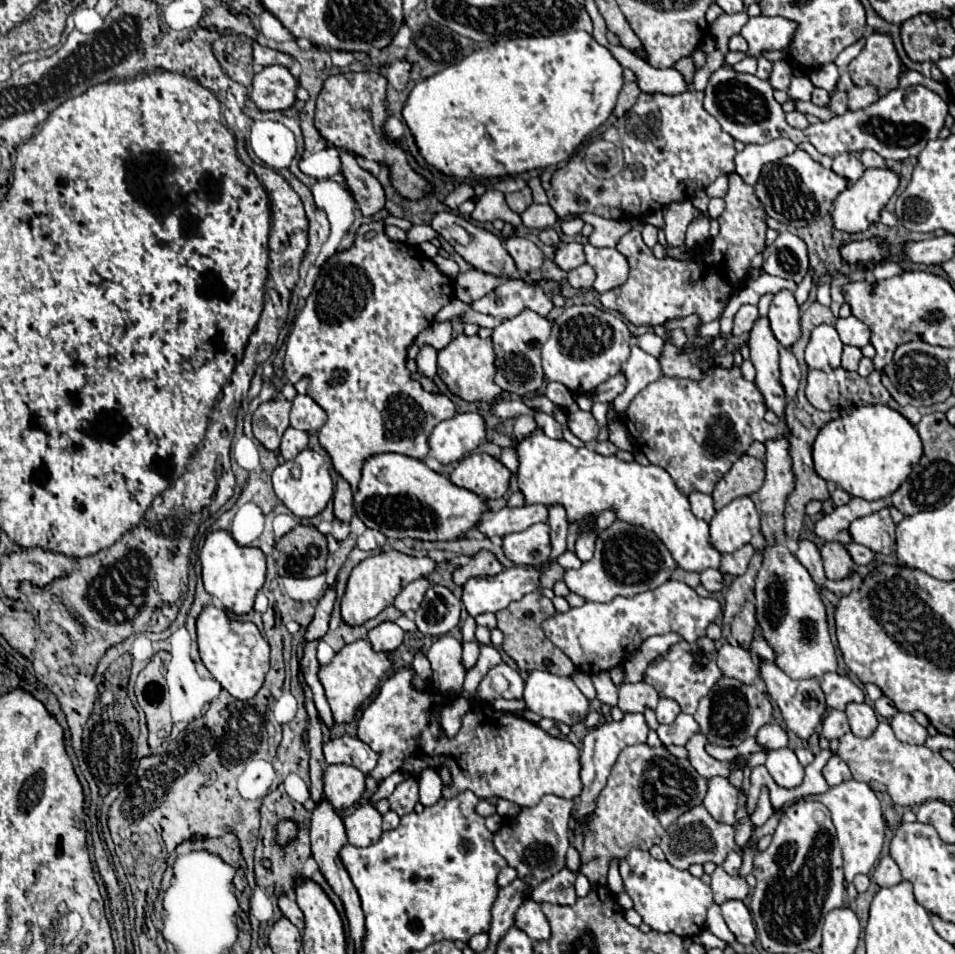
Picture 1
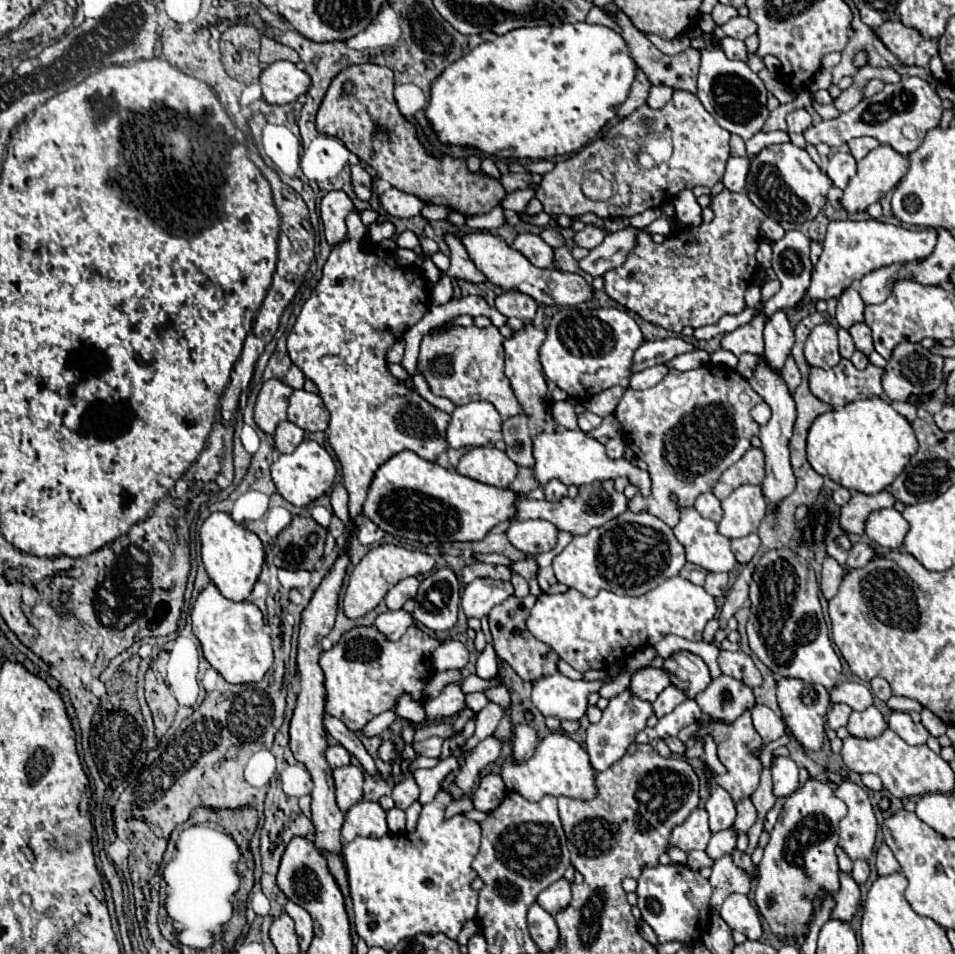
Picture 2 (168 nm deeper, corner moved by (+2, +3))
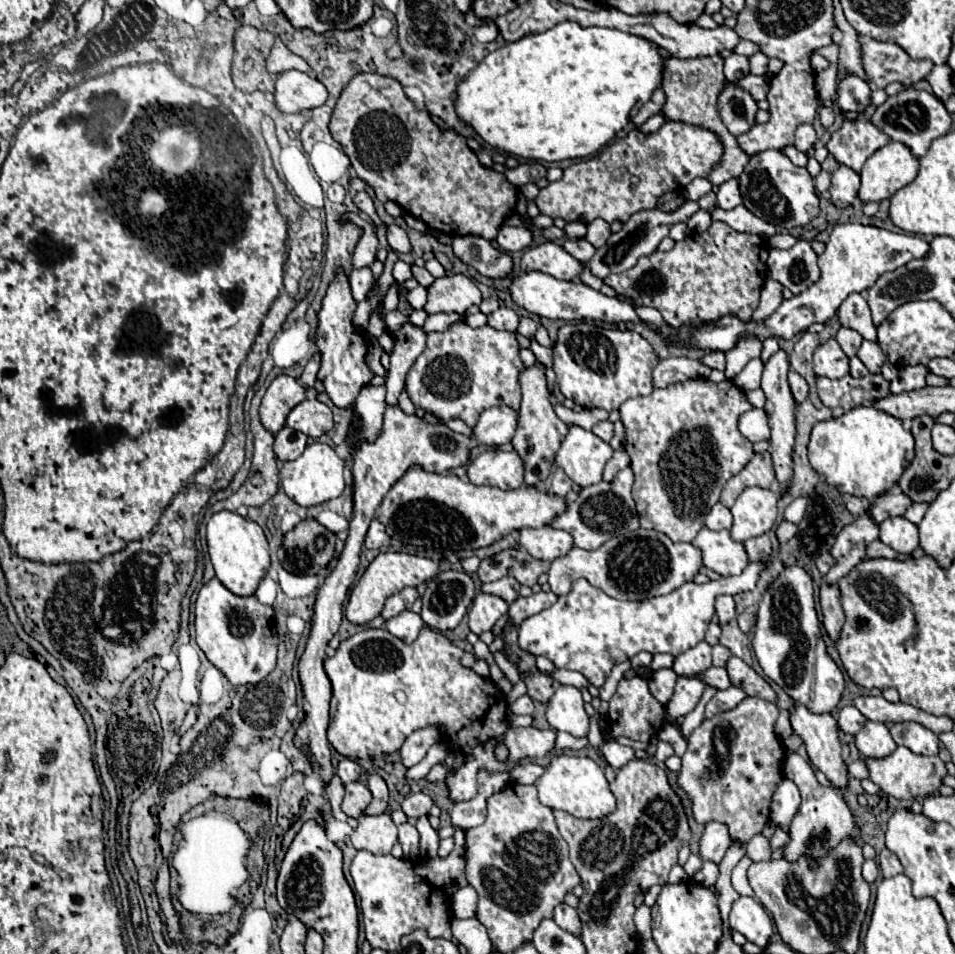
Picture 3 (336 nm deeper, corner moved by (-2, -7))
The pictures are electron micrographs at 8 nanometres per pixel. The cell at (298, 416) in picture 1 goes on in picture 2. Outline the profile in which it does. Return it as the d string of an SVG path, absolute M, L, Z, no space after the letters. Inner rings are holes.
M295 390L289 398L289 422L309 432L327 430L329 412L317 394Z

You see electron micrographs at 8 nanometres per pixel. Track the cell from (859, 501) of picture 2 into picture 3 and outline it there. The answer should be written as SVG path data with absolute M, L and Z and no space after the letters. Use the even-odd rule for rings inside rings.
M897 490L897 494L887 492L885 496L879 496L879 500L875 500L871 516L877 524L881 524L885 518L893 518L893 516L903 516L905 510L911 506L911 498L905 496L901 490Z

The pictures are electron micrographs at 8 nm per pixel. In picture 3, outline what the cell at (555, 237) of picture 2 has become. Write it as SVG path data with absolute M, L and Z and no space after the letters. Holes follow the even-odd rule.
M585 238L565 240L565 242L561 242L561 246L563 246L571 256L575 256L579 262L583 262L583 264L587 264L589 258L595 254L595 248L593 248Z

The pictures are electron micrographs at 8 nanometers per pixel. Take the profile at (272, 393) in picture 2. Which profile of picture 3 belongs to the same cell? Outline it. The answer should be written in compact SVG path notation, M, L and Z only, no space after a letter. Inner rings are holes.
M277 376L265 396L263 396L263 402L261 402L261 408L259 408L259 416L263 420L263 426L277 434L283 426L285 426L285 420L287 420L287 412L291 412L291 408L295 408L295 404L303 402L307 396L305 388L299 384L297 378L291 378L291 376Z

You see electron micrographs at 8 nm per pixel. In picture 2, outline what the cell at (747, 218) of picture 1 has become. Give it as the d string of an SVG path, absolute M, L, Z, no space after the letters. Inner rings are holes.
M727 188L715 196L711 210L715 210L711 224L679 230L677 236L667 236L663 244L655 244L651 236L641 230L623 266L603 276L607 296L639 314L645 322L677 334L683 326L701 328L717 324L725 314L745 310L743 296L751 284L753 270L757 270L755 252L761 242L759 226L767 216L749 200L747 192L731 192ZM627 282L635 282L637 288L629 290Z

